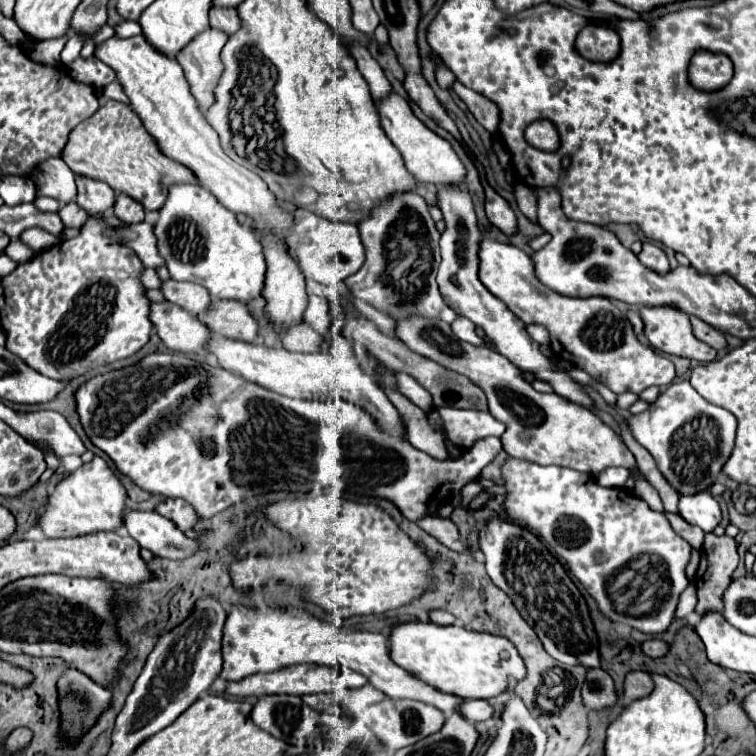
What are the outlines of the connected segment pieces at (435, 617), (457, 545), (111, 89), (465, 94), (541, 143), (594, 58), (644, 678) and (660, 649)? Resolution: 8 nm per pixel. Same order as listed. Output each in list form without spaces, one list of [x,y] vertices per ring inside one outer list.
[[[441,608],[431,610],[431,612],[429,612],[429,620],[435,622],[435,624],[455,624],[455,622],[457,622],[457,618],[455,618],[451,612],[441,610]]]
[[[423,516],[417,520],[417,526],[423,528],[425,532],[429,532],[433,538],[437,538],[447,548],[451,548],[455,552],[465,552],[465,542],[459,540],[457,526],[451,520],[443,520],[443,518],[435,518],[435,516]]]
[[[113,82],[113,84],[105,86],[105,88],[103,88],[103,96],[105,96],[105,98],[111,98],[111,100],[119,100],[119,102],[129,102],[129,98],[127,98],[127,94],[123,92],[123,88],[121,88],[119,82]]]
[[[461,82],[453,84],[453,90],[465,100],[465,104],[469,106],[469,110],[473,112],[473,116],[477,118],[477,122],[487,128],[493,136],[499,136],[499,124],[501,124],[501,112],[497,108],[495,102],[489,102],[485,96],[469,90],[467,86],[463,86]]]
[[[537,120],[525,130],[525,140],[541,150],[555,150],[559,140],[555,134],[555,126],[549,120]]]
[[[587,24],[575,40],[575,50],[591,62],[611,62],[619,56],[621,40],[613,28]]]
[[[629,672],[625,676],[625,682],[623,682],[623,696],[631,702],[631,700],[637,700],[641,696],[647,696],[653,688],[653,682],[649,678],[647,672]]]
[[[647,640],[641,644],[641,648],[649,658],[659,658],[669,650],[669,644],[663,640]]]

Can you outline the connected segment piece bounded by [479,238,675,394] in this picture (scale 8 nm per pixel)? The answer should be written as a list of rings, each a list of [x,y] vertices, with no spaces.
[[[483,238],[479,242],[479,280],[525,324],[545,326],[551,336],[551,346],[555,348],[554,354],[585,370],[615,394],[629,390],[639,394],[649,386],[665,386],[675,380],[673,362],[643,344],[635,336],[627,316],[609,298],[567,298],[547,290],[535,278],[533,262],[521,248]]]

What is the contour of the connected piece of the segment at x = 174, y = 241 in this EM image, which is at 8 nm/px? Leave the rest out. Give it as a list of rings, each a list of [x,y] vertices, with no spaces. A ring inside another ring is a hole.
[[[175,184],[169,188],[165,206],[159,210],[155,224],[159,238],[159,252],[167,260],[167,270],[173,280],[187,280],[193,274],[213,298],[239,300],[243,304],[261,298],[265,288],[267,262],[257,234],[239,224],[235,214],[215,200],[207,188],[191,184]],[[185,264],[189,270],[185,272]]]

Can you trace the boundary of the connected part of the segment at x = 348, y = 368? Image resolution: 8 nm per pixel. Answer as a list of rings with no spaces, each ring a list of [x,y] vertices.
[[[213,338],[207,346],[207,352],[209,358],[217,362],[217,366],[231,372],[239,372],[245,380],[255,382],[267,390],[279,392],[289,398],[301,398],[301,400],[331,400],[333,396],[339,394],[345,402],[351,402],[367,410],[371,418],[379,420],[379,424],[387,428],[387,432],[399,432],[397,408],[389,402],[387,394],[375,384],[375,380],[371,380],[371,376],[359,368],[349,344],[345,344],[345,348],[337,344],[331,350],[321,350],[321,354],[315,352],[311,356],[301,352],[289,352],[281,346],[267,348],[263,344],[247,344],[239,340]]]

